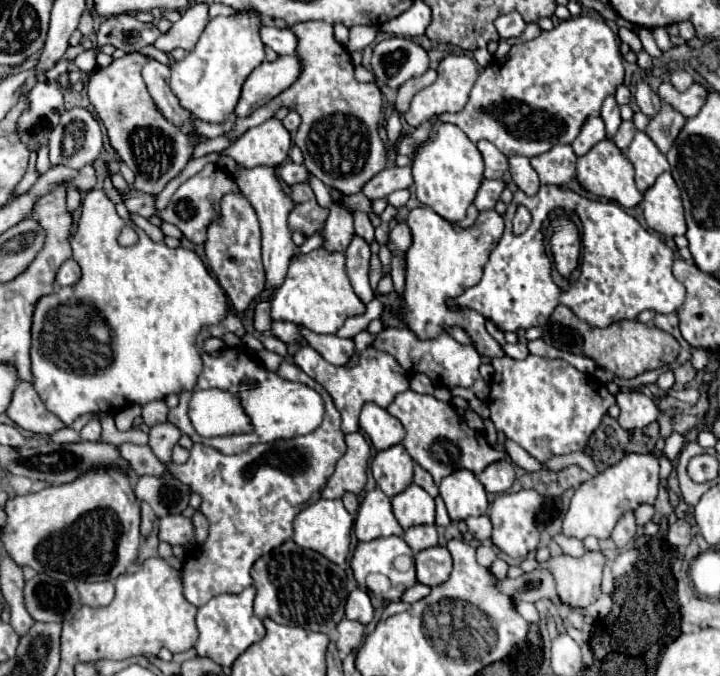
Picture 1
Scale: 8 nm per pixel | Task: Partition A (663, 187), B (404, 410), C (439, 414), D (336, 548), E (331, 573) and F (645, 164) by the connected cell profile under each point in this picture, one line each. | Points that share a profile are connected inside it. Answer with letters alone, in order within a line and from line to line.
A
B C
D
E
F

